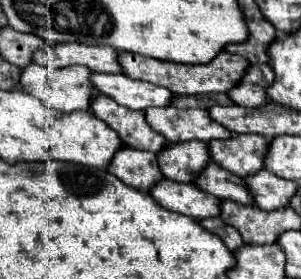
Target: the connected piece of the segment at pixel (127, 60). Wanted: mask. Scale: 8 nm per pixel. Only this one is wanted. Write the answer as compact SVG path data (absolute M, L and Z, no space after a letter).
M226 50L218 52L218 56L208 62L208 64L200 64L200 66L188 66L188 64L176 64L176 62L164 62L164 60L156 60L156 58L146 58L146 56L136 56L132 52L120 52L118 54L118 62L122 66L124 76L130 76L134 80L144 80L144 82L152 82L156 86L164 86L170 92L176 94L212 94L212 92L228 92L232 88L232 84L236 84L236 80L240 80L240 76L244 74L244 68L248 68L248 60L244 60L242 56L230 54Z

